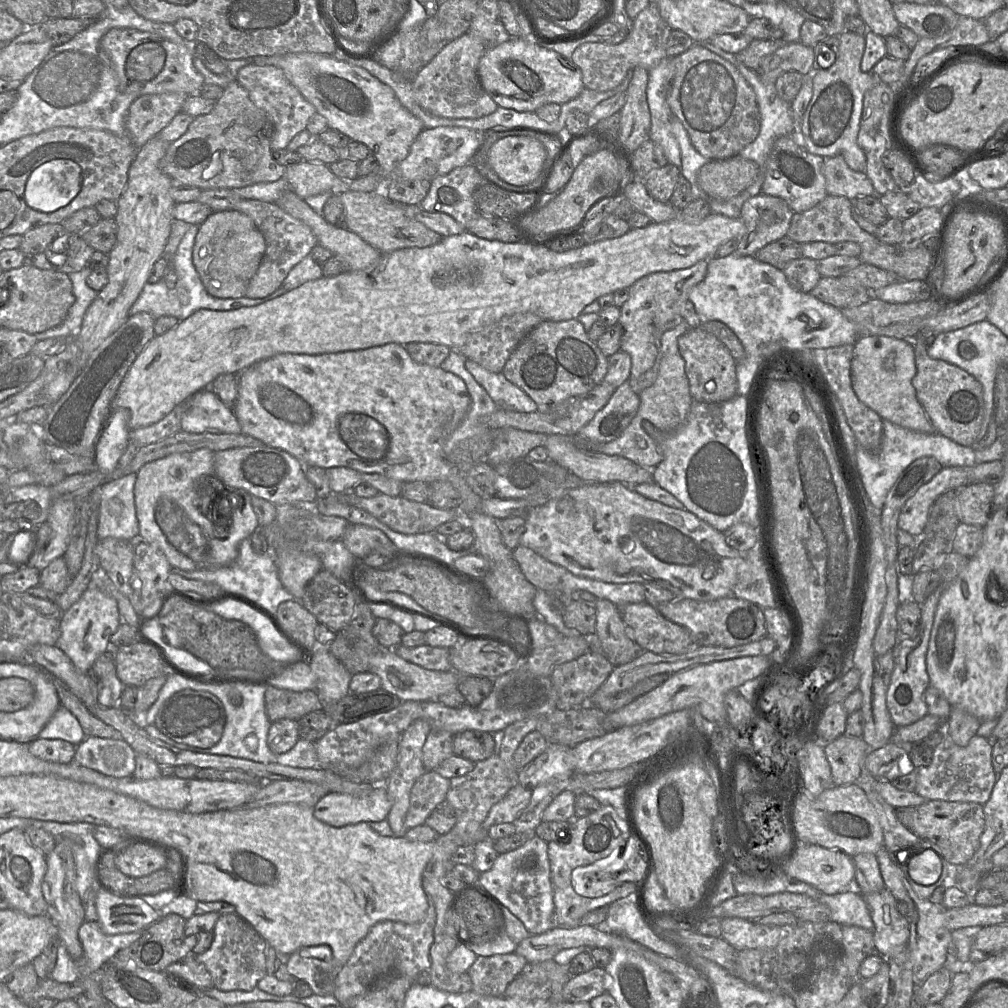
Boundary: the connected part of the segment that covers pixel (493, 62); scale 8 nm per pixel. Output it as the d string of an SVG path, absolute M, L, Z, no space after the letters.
M511 37L487 49L477 72L483 89L499 107L519 112L535 112L548 103L561 105L576 98L585 88L581 70L572 60L522 37Z

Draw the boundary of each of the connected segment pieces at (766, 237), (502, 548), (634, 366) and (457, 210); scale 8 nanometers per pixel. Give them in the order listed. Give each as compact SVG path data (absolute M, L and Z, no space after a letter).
M763 193L749 198L740 215L746 232L738 240L735 252L740 256L754 256L767 244L785 237L793 214L781 198Z
M388 343L361 350L351 350L337 353L282 353L261 360L236 375L238 378L238 396L233 412L239 421L242 433L261 440L266 446L281 449L290 453L304 466L318 466L325 469L342 466L364 473L382 474L401 482L422 481L425 483L432 483L434 481L447 481L451 483L460 496L460 504L458 505L459 516L465 521L466 526L474 535L474 544L472 549L474 553L485 558L490 564L490 569L483 578L492 596L507 611L522 614L528 617L528 619L537 617L533 600L538 589L531 584L522 573L518 563L513 557L513 550L510 550L503 543L501 532L498 527L498 520L480 511L482 498L468 485L462 470L455 464L451 463L444 453L445 442L465 418L471 406L471 397L468 393L466 384L461 378L451 372L443 370L441 367L433 367L415 362L409 355L405 346L397 343Z
M701 260L685 269L655 272L637 280L629 288L629 298L620 308L618 321L623 330L620 351L631 357L628 383L640 399L639 409L616 440L601 445L574 436L577 448L621 456L648 469L654 469L663 460L656 441L645 431L643 422L648 421L665 433L675 433L685 424L692 397L678 338L690 329L683 317L683 307L691 289L705 278L707 264L707 260Z
M470 162L432 179L430 190L419 205L427 212L450 215L468 230L471 221L480 215L473 193L485 182L490 181Z

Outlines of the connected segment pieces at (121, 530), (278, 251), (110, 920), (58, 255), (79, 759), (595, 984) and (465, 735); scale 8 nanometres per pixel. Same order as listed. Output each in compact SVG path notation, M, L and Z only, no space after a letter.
M131 472L100 486L99 540L112 537L136 541L139 538L134 494L136 475Z
M241 199L235 205L235 210L248 215L264 236L266 251L247 286L246 297L265 298L276 291L290 270L310 254L313 247L318 245L318 239L309 226L283 211L275 203Z
M102 884L96 896L98 923L104 934L145 930L159 919L159 912L141 897L120 896Z
M64 232L44 253L53 265L53 269L70 274L87 267L94 251L81 235Z
M87 736L78 746L75 763L115 778L132 777L136 752L123 739Z
M595 967L592 970L570 977L565 984L562 996L564 1002L590 1002L593 998L607 992L604 986L604 968Z
M467 730L454 735L453 754L473 763L491 757L494 750L492 733Z

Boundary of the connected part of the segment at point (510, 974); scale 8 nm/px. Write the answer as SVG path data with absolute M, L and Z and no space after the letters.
M517 953L477 956L468 973L472 990L482 996L503 996L508 985L522 973L527 960Z

